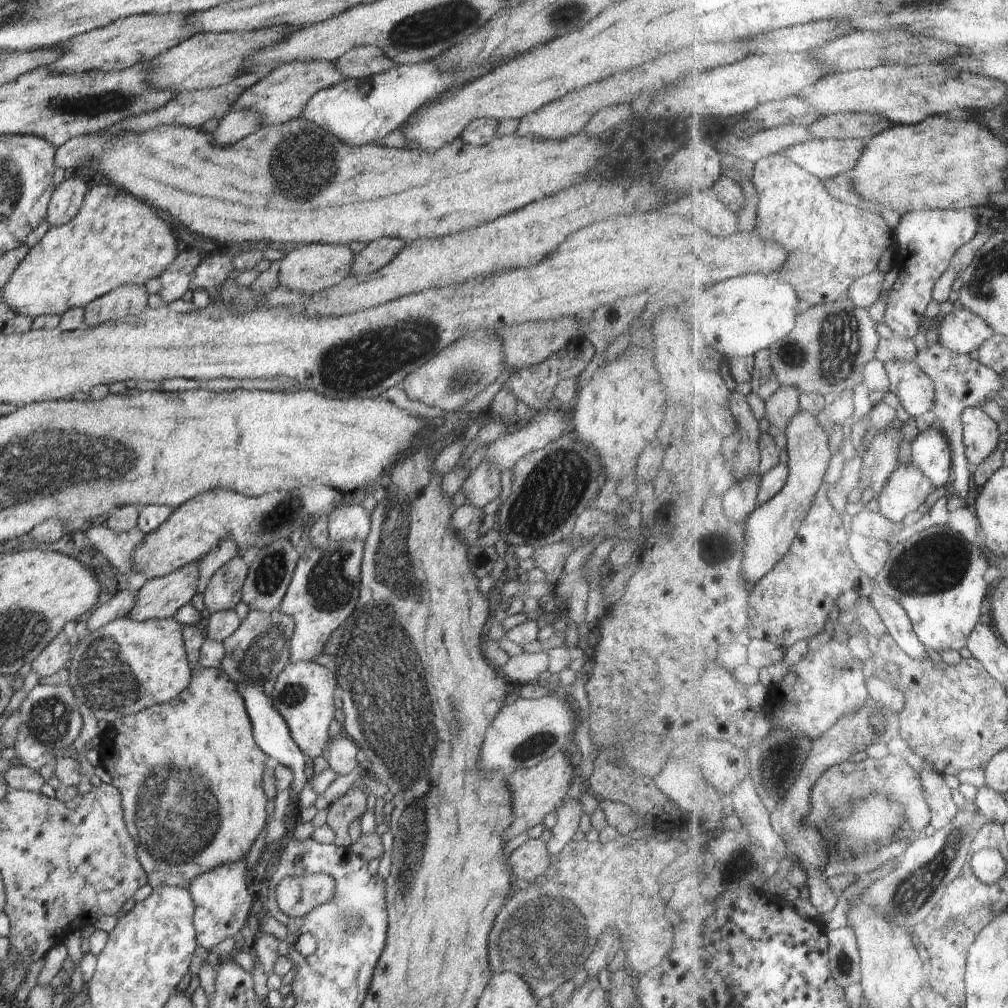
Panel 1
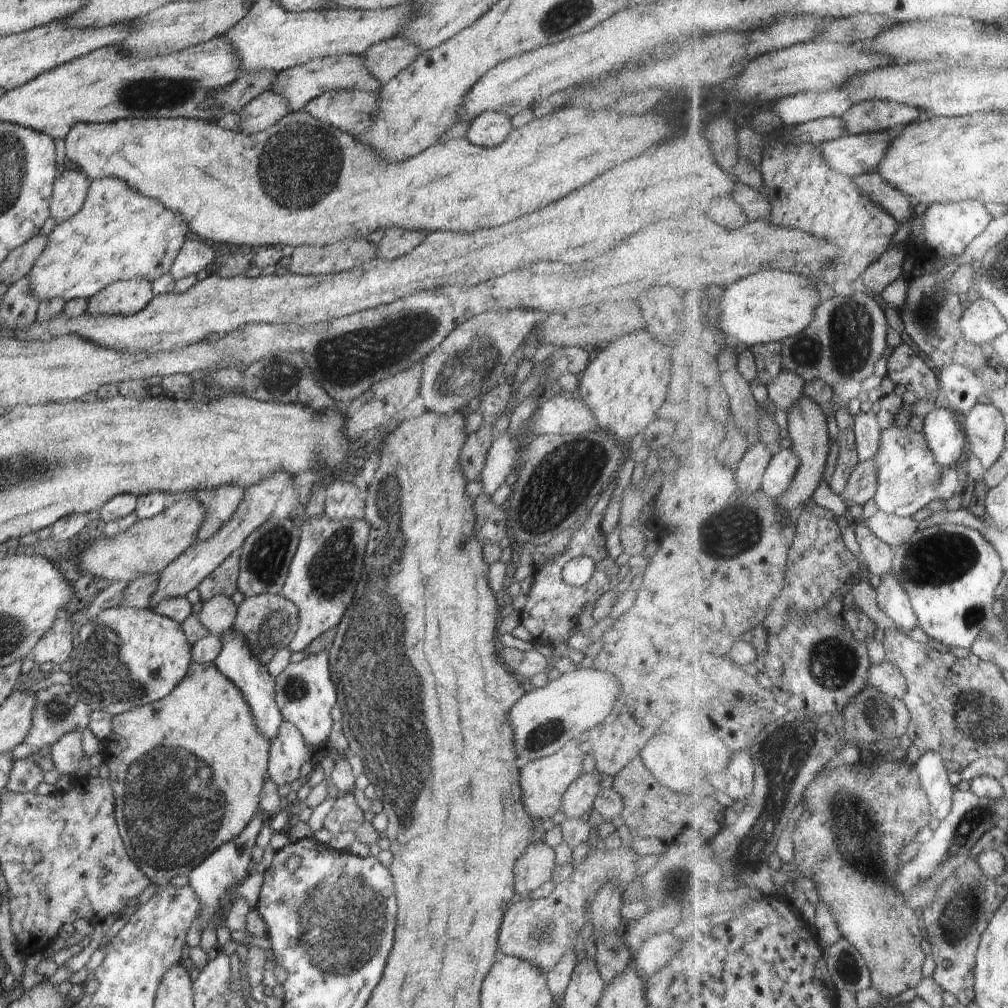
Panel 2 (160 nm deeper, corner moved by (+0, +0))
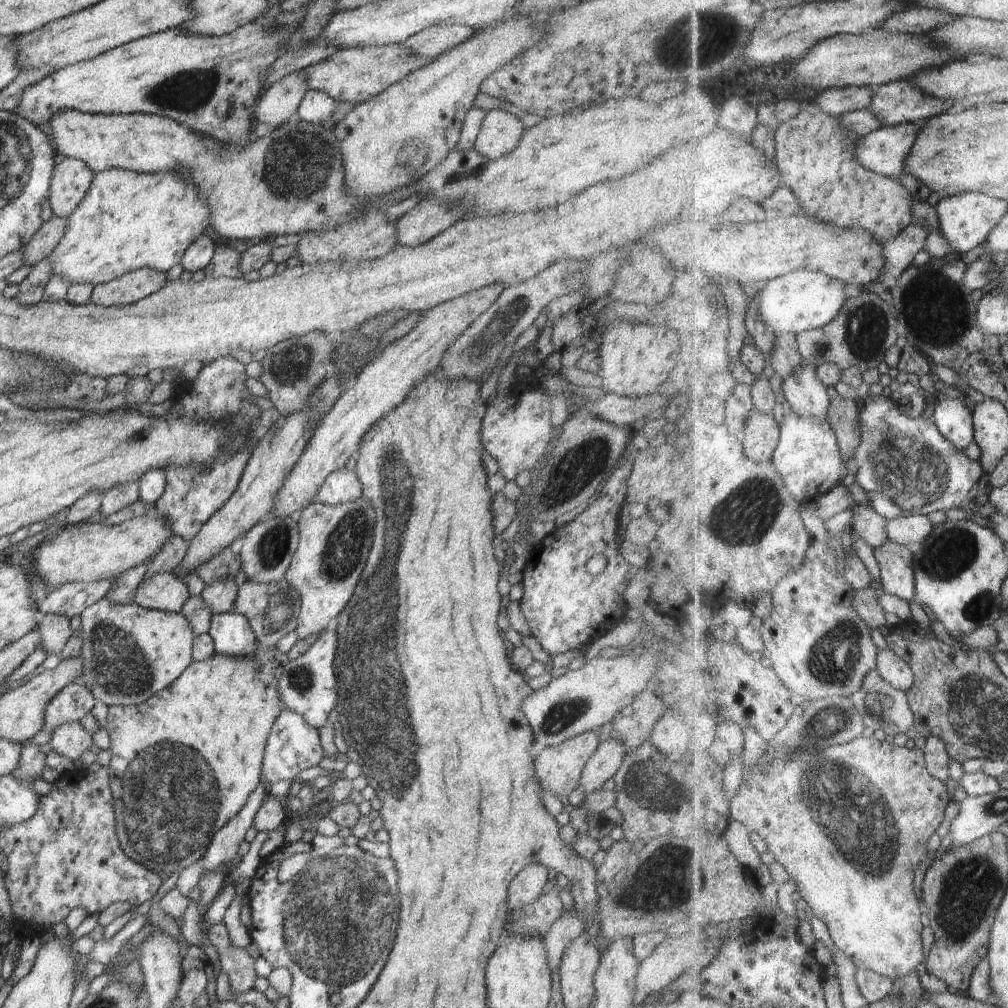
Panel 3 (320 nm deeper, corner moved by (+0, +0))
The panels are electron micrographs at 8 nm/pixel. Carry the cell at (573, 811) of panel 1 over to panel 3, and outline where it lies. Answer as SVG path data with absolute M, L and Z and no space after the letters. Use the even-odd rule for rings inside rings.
M605 736L596 752L584 765L580 790L589 793L602 789L604 782L616 774L626 755L626 745L620 739L610 739Z

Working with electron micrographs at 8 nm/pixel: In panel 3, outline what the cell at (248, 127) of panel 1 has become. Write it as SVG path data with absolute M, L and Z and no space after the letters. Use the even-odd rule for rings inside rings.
M303 70L291 72L266 86L255 104L255 123L278 125L295 118L307 88Z

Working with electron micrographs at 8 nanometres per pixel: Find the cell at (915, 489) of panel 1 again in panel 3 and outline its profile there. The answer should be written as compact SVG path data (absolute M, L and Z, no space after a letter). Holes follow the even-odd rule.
M868 395L868 397L860 402L859 406L859 435L861 436L860 444L856 449L855 455L851 458L848 464L851 466L851 472L855 475L855 480L866 490L870 504L880 513L882 516L886 516L887 519L902 519L903 517L909 517L914 515L928 515L936 510L943 510L950 512L952 508L962 508L962 504L968 500L981 483L982 476L986 474L983 462L981 459L973 460L966 455L951 438L948 438L939 427L939 424L935 421L935 417L928 417L926 415L919 415L915 418L908 416L900 404L896 400L892 400L891 397L885 395Z

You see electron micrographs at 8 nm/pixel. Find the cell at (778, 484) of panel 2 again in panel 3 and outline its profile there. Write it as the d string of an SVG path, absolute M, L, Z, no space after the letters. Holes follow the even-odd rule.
M794 409L781 425L781 441L773 461L784 475L787 487L800 501L818 500L837 486L844 485L851 466L843 459L839 438L830 421L816 415L801 415Z

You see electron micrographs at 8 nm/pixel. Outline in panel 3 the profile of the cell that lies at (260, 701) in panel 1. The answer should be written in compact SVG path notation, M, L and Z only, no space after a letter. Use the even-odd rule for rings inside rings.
M234 610L214 613L207 633L214 641L216 653L233 657L255 653L257 638L242 613Z

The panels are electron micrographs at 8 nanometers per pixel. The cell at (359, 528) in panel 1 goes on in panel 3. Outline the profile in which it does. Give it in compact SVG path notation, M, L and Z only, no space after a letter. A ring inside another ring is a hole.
M346 467L331 473L317 492L316 502L335 505L357 501L363 495L363 488L355 471Z

